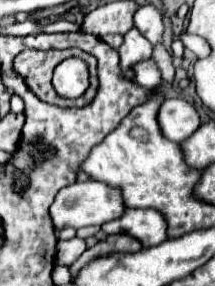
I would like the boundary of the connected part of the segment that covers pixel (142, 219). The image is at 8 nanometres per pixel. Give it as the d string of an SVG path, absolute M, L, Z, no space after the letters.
M127 209L119 219L105 223L101 229L109 235L127 231L129 235L135 235L143 247L153 247L169 239L167 219L155 209Z

